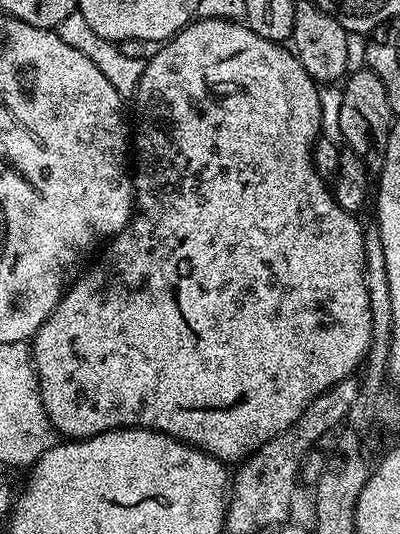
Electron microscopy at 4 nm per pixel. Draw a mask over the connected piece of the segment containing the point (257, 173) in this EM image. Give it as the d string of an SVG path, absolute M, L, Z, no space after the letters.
M197 18L195 21L182 28L179 33L171 36L152 56L147 56L144 71L140 74L140 80L136 86L134 104L136 103L136 127L134 123L134 174L132 175L132 189L134 192L134 210L128 224L107 240L104 252L96 259L96 264L85 270L65 290L63 297L58 301L56 308L46 317L44 324L39 327L30 340L30 354L32 365L36 368L36 380L40 382L40 400L46 409L48 419L61 436L69 440L89 439L95 435L101 435L104 431L117 431L119 427L145 427L147 431L160 431L175 439L181 439L207 455L213 455L215 459L223 459L225 464L232 465L237 461L243 461L266 445L274 437L278 437L283 431L290 430L304 415L306 405L314 401L326 389L338 385L338 381L349 378L352 371L361 366L364 356L367 353L371 341L371 317L370 298L367 297L366 281L364 280L364 233L365 228L355 214L350 211L343 211L336 204L332 196L329 184L319 175L312 164L312 144L316 142L321 134L320 126L320 87L316 80L302 69L298 57L285 44L266 41L266 37L258 37L240 21L229 21L227 19L206 19Z

